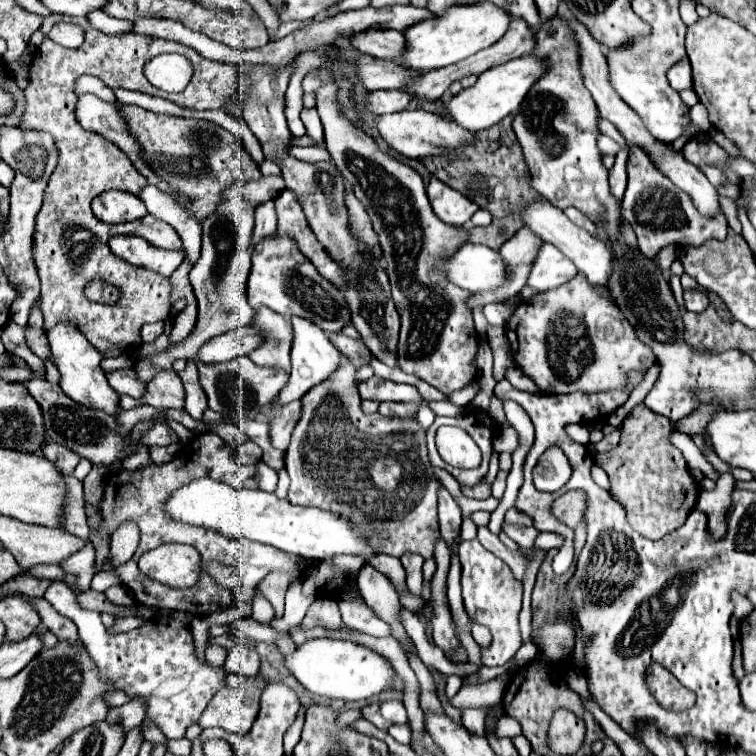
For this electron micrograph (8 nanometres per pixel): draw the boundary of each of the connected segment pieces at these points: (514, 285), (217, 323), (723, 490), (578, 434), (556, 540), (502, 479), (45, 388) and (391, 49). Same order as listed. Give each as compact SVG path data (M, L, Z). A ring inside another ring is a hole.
M522 227L512 239L508 239L498 251L508 267L506 281L498 289L474 293L466 301L468 309L476 309L476 307L484 307L488 303L500 303L500 301L508 301L508 299L516 297L520 293L520 289L526 285L528 271L532 267L532 259L536 257L536 251L540 249L540 245L542 245L542 241L536 239L536 235L532 235L526 227Z
M262 175L260 179L248 179L248 181L240 179L234 181L228 189L224 189L218 207L202 223L202 255L190 271L190 285L198 299L196 331L192 331L192 335L184 339L184 343L170 345L164 353L154 355L148 361L138 361L134 367L140 379L150 381L160 367L172 369L174 359L188 359L188 355L196 357L196 351L204 341L222 335L226 331L250 325L254 309L248 305L246 299L246 279L250 273L254 211L260 203L276 197L280 191L284 191L284 179L274 175Z
M720 471L714 491L702 491L696 507L708 515L708 531L716 541L726 533L726 515L732 507L732 491L736 489L736 479L730 471Z
M572 424L566 427L567 434L574 441L587 445L590 443L590 432L584 424Z
M538 533L532 549L542 549L542 551L550 551L554 547L560 547L560 537L554 533Z
M499 470L499 472L491 486L492 496L496 497L496 499L498 499L499 501L502 499L502 497L504 495L507 476L508 476L508 472Z
M32 377L26 381L26 387L30 391L30 395L40 403L42 411L44 411L44 423L46 423L46 431L52 437L52 441L68 447L70 451L78 453L80 457L88 459L94 465L104 465L110 467L114 463L124 461L126 457L130 457L132 453L138 451L138 447L164 447L164 445L172 445L178 443L176 433L168 427L168 423L164 421L156 421L148 431L142 433L140 439L132 441L132 433L122 433L120 431L120 423L116 419L116 415L110 415L102 409L94 409L94 407L86 407L76 403L74 399L68 399L68 395L62 391L62 387L58 383L50 383L48 379L40 379L40 377Z
M366 29L356 35L352 35L350 45L360 51L368 53L378 59L394 59L404 51L404 33L402 31L390 31L390 29Z

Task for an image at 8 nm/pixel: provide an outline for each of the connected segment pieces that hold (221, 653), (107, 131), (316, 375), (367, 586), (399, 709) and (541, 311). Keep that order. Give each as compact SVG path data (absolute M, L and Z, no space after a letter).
M208 645L206 647L206 661L212 665L212 667L218 667L218 669L224 669L224 661L226 661L226 651L218 645Z
M82 95L76 103L76 121L86 131L100 133L102 137L116 143L122 151L126 151L136 169L144 173L150 185L156 185L160 191L170 191L164 181L160 181L156 175L152 175L152 171L148 171L148 167L144 167L144 161L140 159L140 147L136 147L136 139L132 139L128 127L124 125L124 119L120 119L120 113L114 105L102 103L102 99L98 99L96 95Z
M290 317L292 329L294 329L294 339L292 339L292 375L288 381L288 387L280 391L276 405L286 405L294 399L302 399L308 389L312 389L316 383L322 383L340 363L342 355L336 351L336 347L330 343L328 335L312 321L302 319L302 317Z
M364 565L358 573L358 589L360 595L364 597L364 601L374 609L374 613L384 619L386 623L390 623L394 635L398 639L404 639L406 645L410 643L410 637L406 635L404 627L398 623L398 595L394 591L394 587L390 585L390 579L382 573L378 573L374 567Z
M382 701L380 703L380 713L390 723L400 723L402 725L402 723L408 721L402 701Z
M576 273L574 279L560 285L558 289L536 293L532 299L522 301L514 315L508 321L508 331L516 337L516 353L514 363L528 375L542 393L558 395L558 393L600 393L606 389L614 389L624 383L624 375L632 369L648 369L654 365L654 355L640 343L632 331L632 325L620 315L620 309L612 305L608 289L596 289L588 283L584 273Z

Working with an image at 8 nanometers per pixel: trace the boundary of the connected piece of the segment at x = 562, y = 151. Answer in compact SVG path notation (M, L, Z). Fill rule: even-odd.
M560 17L542 23L534 35L534 55L546 59L548 69L542 79L532 85L512 121L512 129L532 177L530 187L550 203L556 203L556 207L576 207L592 221L596 221L598 215L604 215L610 241L614 241L618 239L620 211L616 199L610 195L608 171L604 169L602 155L596 147L596 137L600 135L596 127L598 111L590 91L586 91L580 79L576 47L572 47L568 27L560 23Z

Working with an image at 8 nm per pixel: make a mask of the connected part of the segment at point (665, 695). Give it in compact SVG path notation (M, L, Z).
M653 663L646 672L646 685L654 699L668 711L682 713L694 707L696 696L664 667Z

